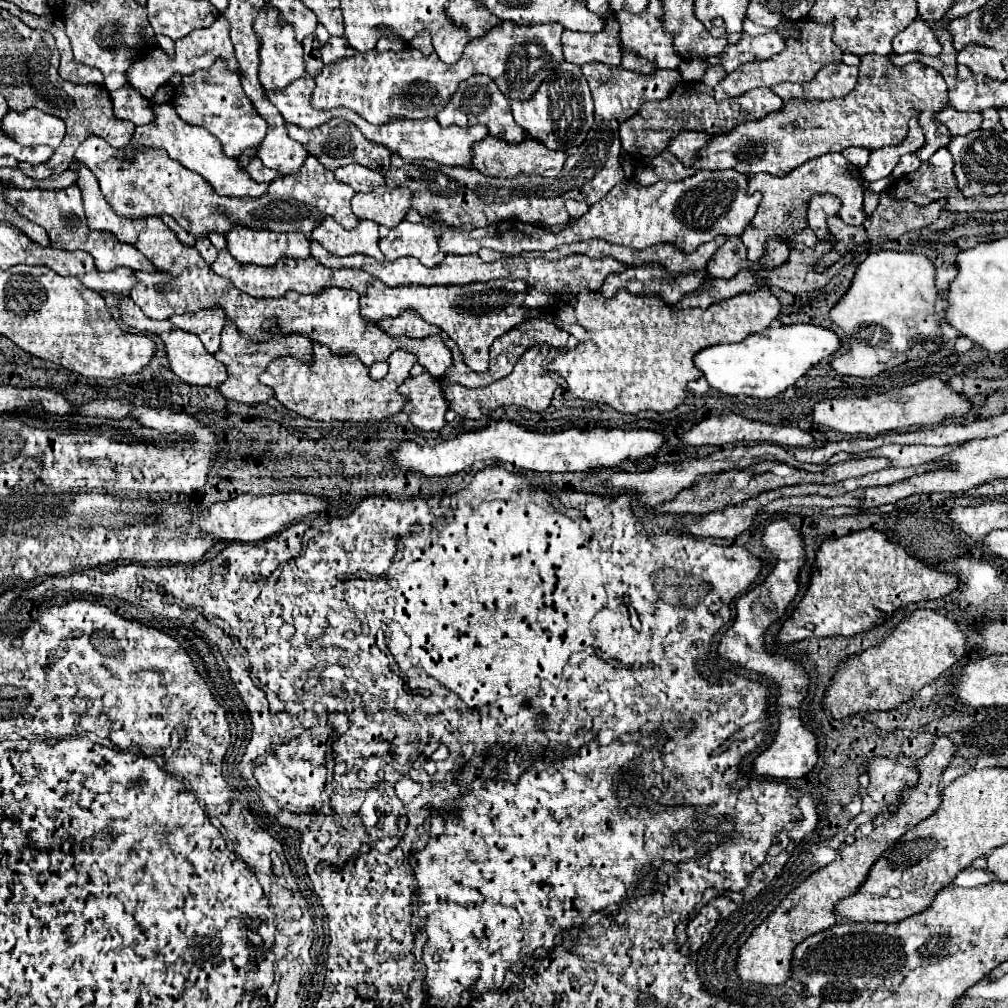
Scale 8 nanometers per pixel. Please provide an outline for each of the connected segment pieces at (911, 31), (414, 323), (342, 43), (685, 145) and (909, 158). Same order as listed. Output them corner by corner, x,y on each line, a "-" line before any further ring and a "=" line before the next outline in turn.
923,20
911,22
907,30
899,32
893,40
893,52
905,54
905,52
921,52
927,56
937,56
941,52
941,44
929,30
929,26
=
405,310
399,318
385,318
379,322
379,328
391,336
409,336
409,338
425,338
437,334
437,326
427,324
415,310
=
331,36
321,47
321,59
325,65
331,62
337,62
339,58
349,58
351,50
349,50
349,42
347,38
337,38
=
683,130
683,134
675,134
675,138
671,138
667,150
675,154
675,158
683,162
683,166
691,166
691,162
699,158
701,146
711,142
711,138
713,138
711,134
703,134
697,130
=
905,154
901,158
901,162
895,166
895,170
891,172
891,178
899,178
899,176
903,176
907,172
913,172
913,170
919,168
919,164
921,164
921,160
915,154

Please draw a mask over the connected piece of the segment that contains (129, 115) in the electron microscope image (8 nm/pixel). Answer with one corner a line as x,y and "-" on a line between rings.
125,86
115,90
111,94
113,102
113,112
119,120
129,120
135,126
139,124
149,124
155,118
155,112
151,112
151,106
155,104
151,98
143,98
133,86

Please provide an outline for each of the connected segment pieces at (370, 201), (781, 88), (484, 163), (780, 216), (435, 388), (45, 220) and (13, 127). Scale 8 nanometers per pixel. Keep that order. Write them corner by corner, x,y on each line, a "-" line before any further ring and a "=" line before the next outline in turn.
375,186
371,192
359,192
351,200
353,214
361,220
373,220
387,228
397,226
411,206
411,192
401,188
=
843,62
825,66
815,74
811,82
783,82
779,86
773,86
771,90
781,100
791,98
803,98
803,100
829,100
829,98
841,98
849,94
855,88
857,82
857,66
847,66
=
487,136
481,142
477,142
473,148
473,168
477,168
485,176
499,176
499,178
517,178
519,174
553,178
559,174
565,160
567,160
567,152
547,150
543,142
531,142
531,138
517,144
509,144
509,142
503,142
501,138
=
823,154
823,158
813,158
811,162
805,162
799,166
799,170
791,170
791,174
785,174
783,178
775,178
773,174
755,174
749,178
749,194
759,190
763,194
761,204
757,208
755,218
749,222
747,230
743,230
741,240
749,250
749,260
755,262
763,256
765,240
769,236
777,236
779,240
787,240
791,234
803,230
807,226
807,206
813,194
829,192
841,198
843,206
839,210
839,218
845,224
859,226
865,220
865,208
863,208
863,190
859,184
859,170
851,166
843,158
843,154
=
423,372
419,376
409,376
399,392
411,402
411,422
419,430
441,430
445,426
445,414
449,410
447,400
441,392
439,380
=
3,184
5,198
7,202
25,218
29,218
31,222
43,226
49,234
51,246
53,248
61,248
61,250
85,250
95,258
95,266
97,270
113,270
115,266
129,266
133,270
145,270
145,272
155,272
155,266
131,244
123,244
119,242
111,232
99,232
99,230
91,230
87,226
87,216
83,210
83,198
81,198
81,190
77,184
59,190
17,190
11,188
7,184
=
31,108
21,114
9,110
1,120
1,126
7,136
15,138
23,146
45,144
57,148
65,136
65,122
37,108

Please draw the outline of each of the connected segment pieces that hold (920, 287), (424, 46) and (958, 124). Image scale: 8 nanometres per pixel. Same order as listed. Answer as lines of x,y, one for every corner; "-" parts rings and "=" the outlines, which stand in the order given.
881,250
881,252
871,252
855,270
855,276
851,280
849,290
841,296
841,300
831,308
829,320
845,330
847,334
847,352
831,356
829,366
843,376
861,376
861,378
871,378
877,376
879,372
891,370
893,366
913,360
913,358
923,358
941,348
941,330
939,322
935,320
935,268
929,258
915,254
915,252
891,252
891,250
=
425,32
425,34
421,34
419,38
413,38
409,44
411,44
413,48
417,48
417,50
423,50
425,54
431,54
431,52
433,52
431,38
429,38
429,34
427,34
427,32
=
947,106
941,114
937,114
937,120
947,124
949,132
953,136
963,136
973,130
979,130
983,116
981,116
981,112
959,112
959,110
951,110
951,106

